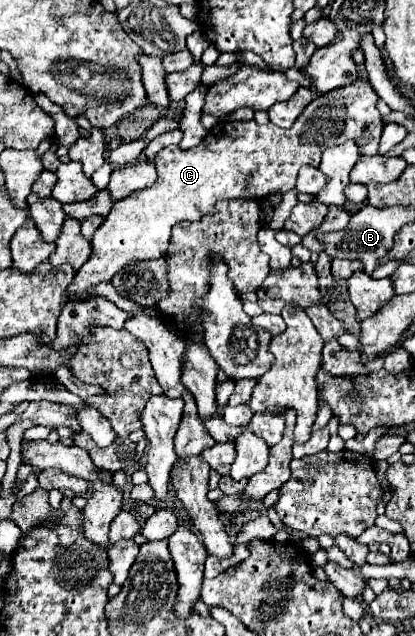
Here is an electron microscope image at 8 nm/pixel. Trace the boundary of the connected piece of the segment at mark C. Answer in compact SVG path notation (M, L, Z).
M356 81L346 87L338 87L330 93L324 93L322 97L314 99L300 119L290 129L280 129L274 123L258 125L256 121L226 121L212 127L206 135L206 139L192 147L192 149L180 149L178 145L166 147L156 155L156 171L158 179L152 187L146 187L142 191L134 191L126 199L120 199L114 203L112 211L106 215L104 223L96 229L92 237L92 255L90 259L76 271L74 281L68 285L68 301L84 301L92 297L90 289L98 283L110 283L112 277L122 271L130 263L158 259L166 255L168 243L170 243L170 229L172 225L180 221L198 221L220 199L242 199L242 197L266 197L270 193L286 193L294 189L296 177L302 165L320 165L322 151L326 147L334 147L342 141L354 139L360 145L362 155L376 155L378 141L382 135L382 115L376 109L378 95L374 93L372 85L368 81Z

